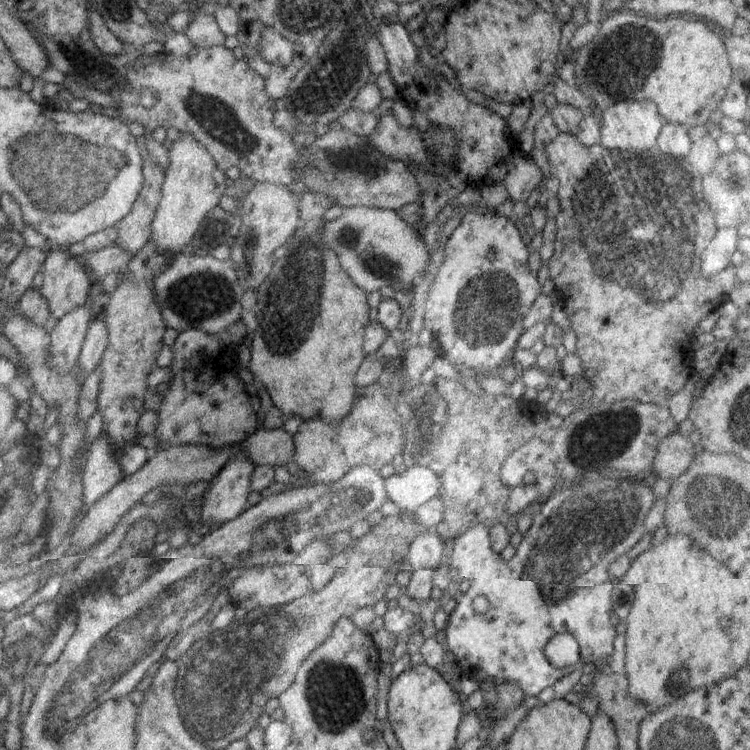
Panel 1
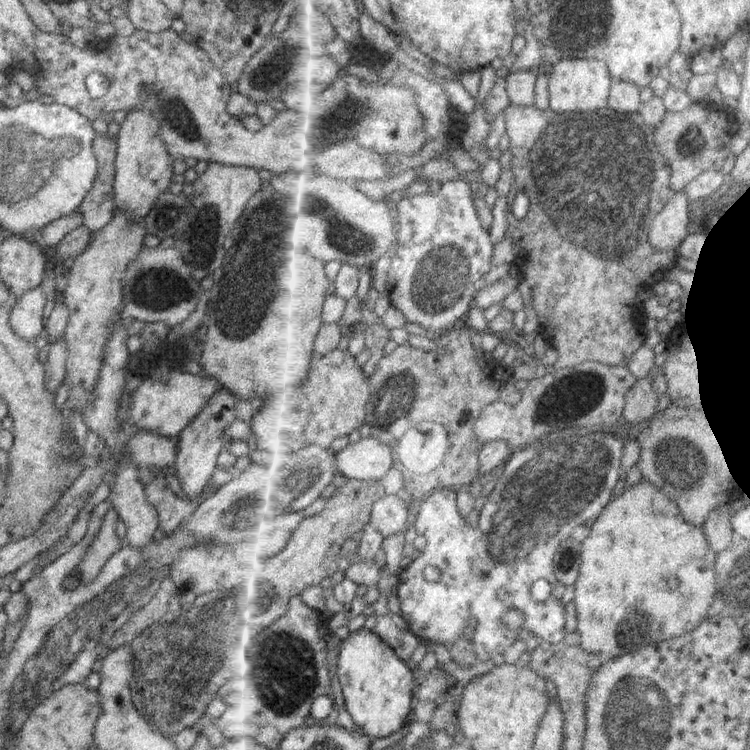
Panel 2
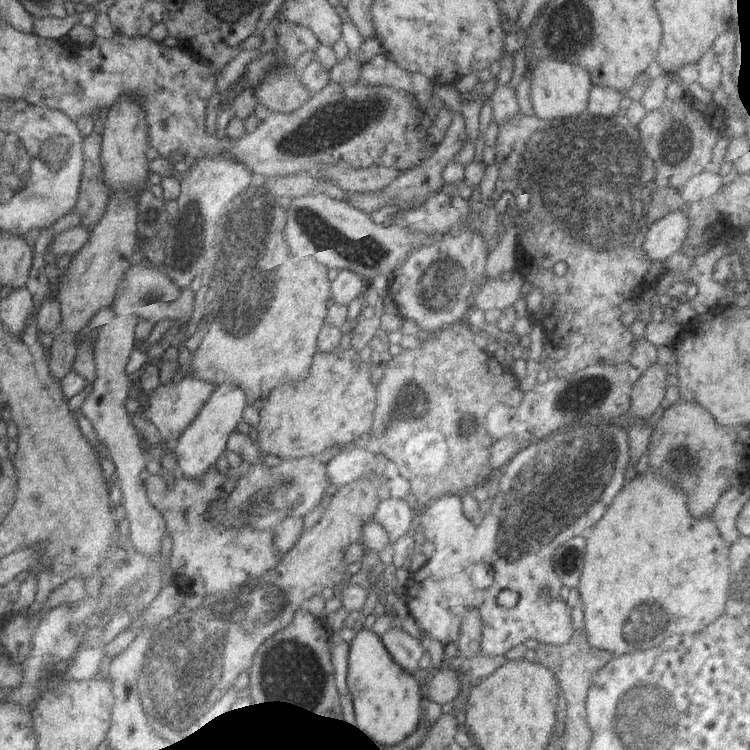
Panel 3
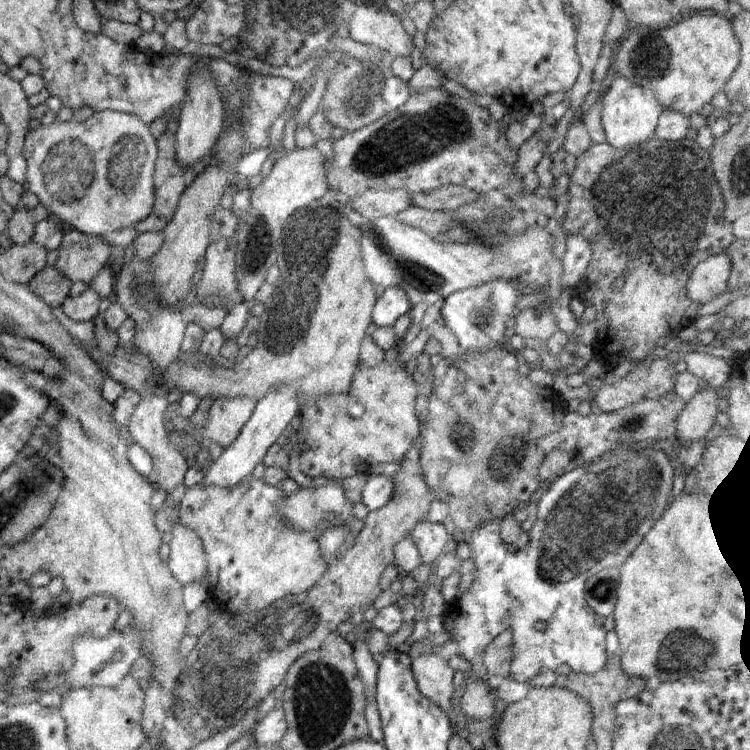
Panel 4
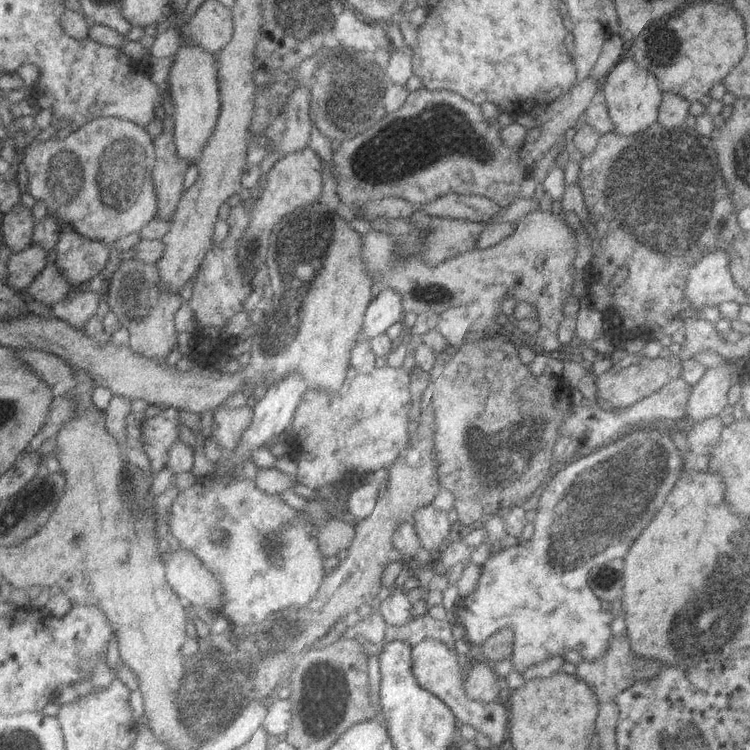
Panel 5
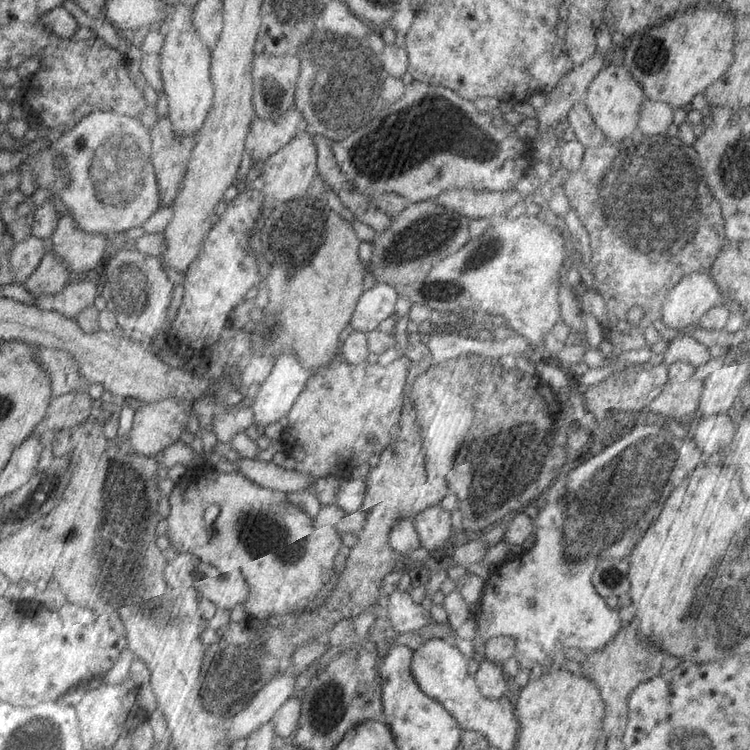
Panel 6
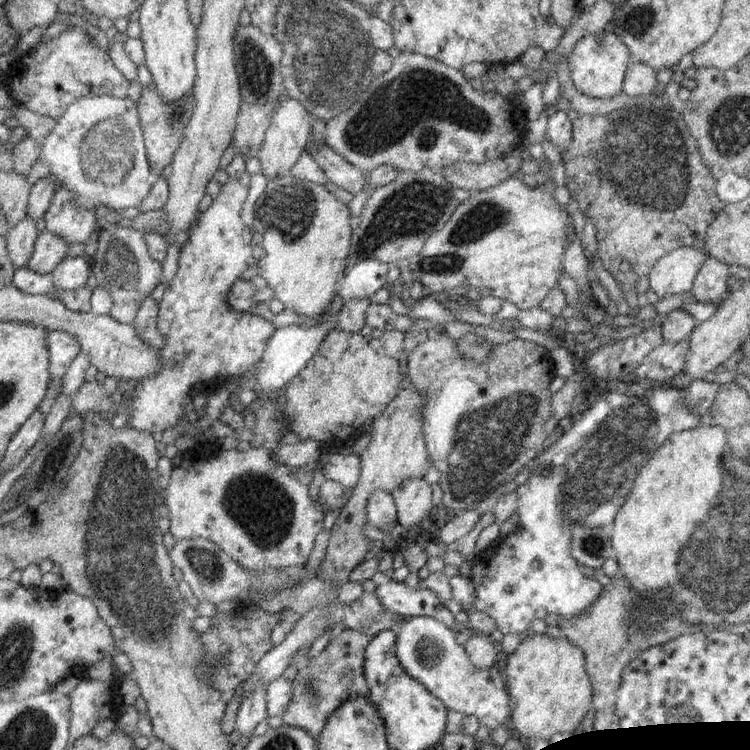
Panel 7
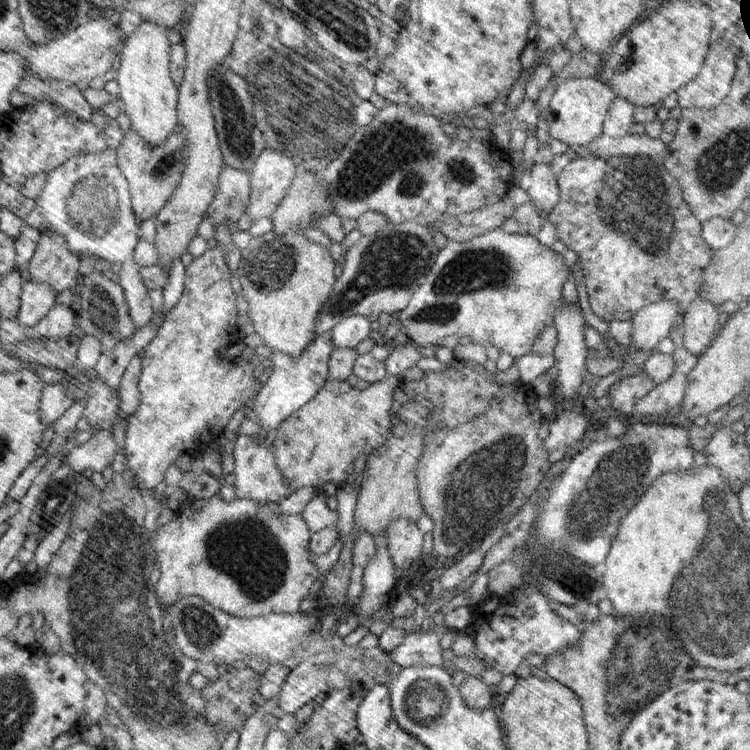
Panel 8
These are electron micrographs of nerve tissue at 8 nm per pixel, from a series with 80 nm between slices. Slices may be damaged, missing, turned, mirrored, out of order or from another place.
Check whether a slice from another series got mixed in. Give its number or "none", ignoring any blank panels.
none

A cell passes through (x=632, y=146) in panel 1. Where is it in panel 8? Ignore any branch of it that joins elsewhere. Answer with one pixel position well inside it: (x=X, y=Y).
(x=578, y=109)

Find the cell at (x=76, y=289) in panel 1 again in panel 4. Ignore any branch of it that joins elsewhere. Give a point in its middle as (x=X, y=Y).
(x=81, y=257)

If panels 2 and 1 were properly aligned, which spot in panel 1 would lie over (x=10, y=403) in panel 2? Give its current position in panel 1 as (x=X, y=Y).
(x=49, y=412)

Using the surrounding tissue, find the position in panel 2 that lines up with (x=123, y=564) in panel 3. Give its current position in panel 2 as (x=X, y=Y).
(x=116, y=564)

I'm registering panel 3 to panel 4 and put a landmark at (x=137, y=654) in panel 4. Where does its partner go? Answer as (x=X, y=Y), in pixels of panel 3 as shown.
(x=104, y=643)

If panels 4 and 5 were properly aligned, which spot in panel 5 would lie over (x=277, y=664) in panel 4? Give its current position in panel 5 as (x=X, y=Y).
(x=272, y=672)

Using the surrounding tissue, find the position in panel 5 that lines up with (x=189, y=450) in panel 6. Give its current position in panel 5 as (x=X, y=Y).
(x=194, y=455)

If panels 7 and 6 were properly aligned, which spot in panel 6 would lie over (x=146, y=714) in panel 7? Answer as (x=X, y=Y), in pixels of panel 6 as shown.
(x=159, y=726)

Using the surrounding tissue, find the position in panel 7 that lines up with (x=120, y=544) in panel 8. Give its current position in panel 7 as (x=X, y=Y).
(x=130, y=487)

